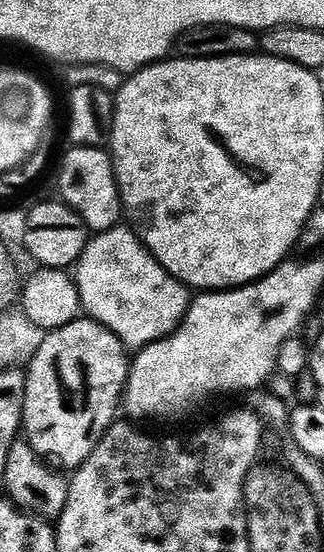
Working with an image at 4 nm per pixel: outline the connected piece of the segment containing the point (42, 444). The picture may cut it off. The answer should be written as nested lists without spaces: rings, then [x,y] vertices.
[[[74,319],[61,329],[46,332],[38,340],[35,355],[25,367],[27,384],[22,434],[44,463],[71,473],[89,458],[93,449],[97,449],[103,440],[103,435],[116,422],[118,415],[115,414],[120,414],[121,400],[127,389],[128,370],[128,348],[96,319]]]

